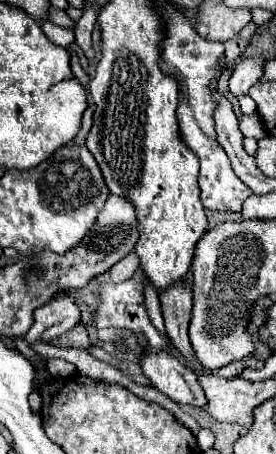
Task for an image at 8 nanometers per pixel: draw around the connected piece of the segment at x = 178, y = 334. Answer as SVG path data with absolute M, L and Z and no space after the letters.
M183 278L183 282L179 282L179 286L171 286L171 290L163 290L163 294L159 294L159 302L161 302L163 318L165 318L165 332L171 338L173 346L181 354L185 354L195 368L201 370L199 374L203 374L203 368L195 360L193 348L189 344L189 336L187 336L187 328L189 328L189 320L191 320L191 308L193 308L191 280Z

